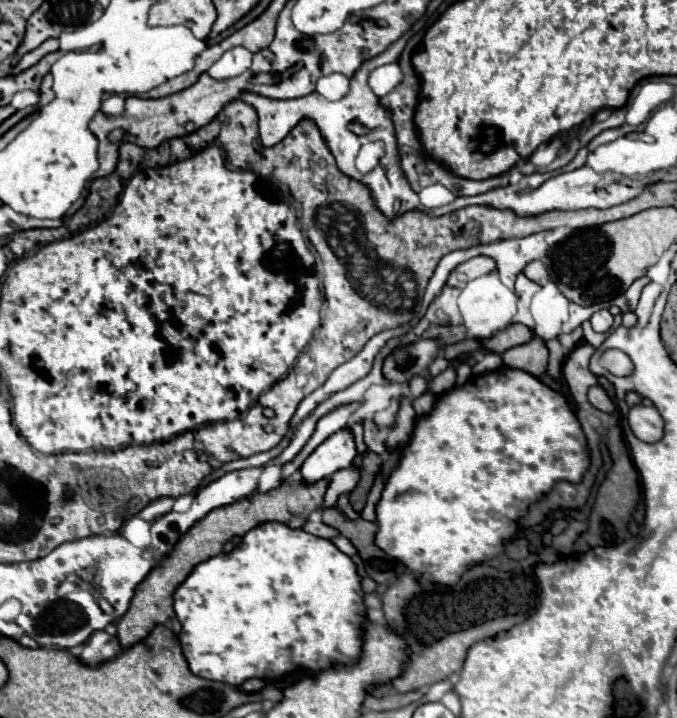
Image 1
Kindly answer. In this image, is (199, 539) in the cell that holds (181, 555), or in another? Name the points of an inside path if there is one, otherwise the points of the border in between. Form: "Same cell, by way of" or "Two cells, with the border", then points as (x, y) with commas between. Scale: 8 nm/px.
Same cell, by way of (192, 553)

